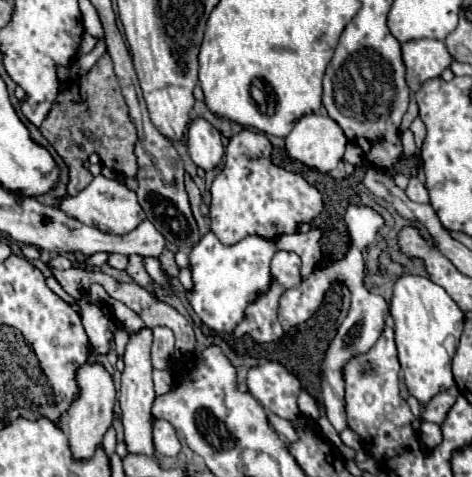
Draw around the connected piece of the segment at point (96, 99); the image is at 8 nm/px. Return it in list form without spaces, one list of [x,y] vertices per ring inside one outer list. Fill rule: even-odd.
[[[104,54],[88,74],[68,82],[66,90],[60,90],[52,110],[40,126],[44,138],[56,148],[56,152],[66,160],[70,168],[70,184],[68,194],[76,194],[84,188],[84,166],[82,162],[90,156],[90,152],[100,154],[102,164],[112,168],[118,174],[126,176],[126,186],[134,190],[134,172],[136,172],[136,128],[130,120],[126,100],[120,92],[118,78],[112,68],[112,60]]]

